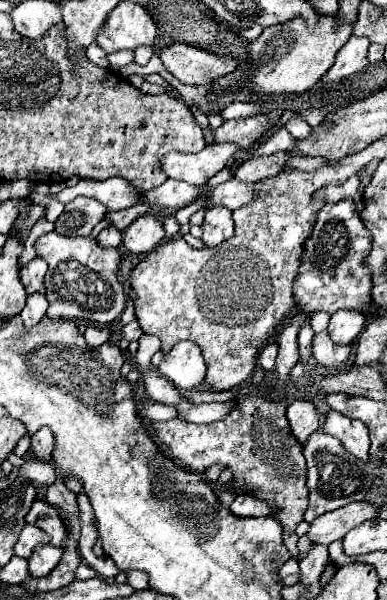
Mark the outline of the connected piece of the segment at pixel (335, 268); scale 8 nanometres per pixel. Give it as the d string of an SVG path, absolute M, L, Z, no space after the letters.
M353 199L327 203L321 209L317 225L305 243L301 271L293 285L299 307L305 313L319 309L327 313L335 313L337 309L361 309L363 313L371 305L371 277L363 265L363 259L369 253L369 243L371 235L357 213Z

